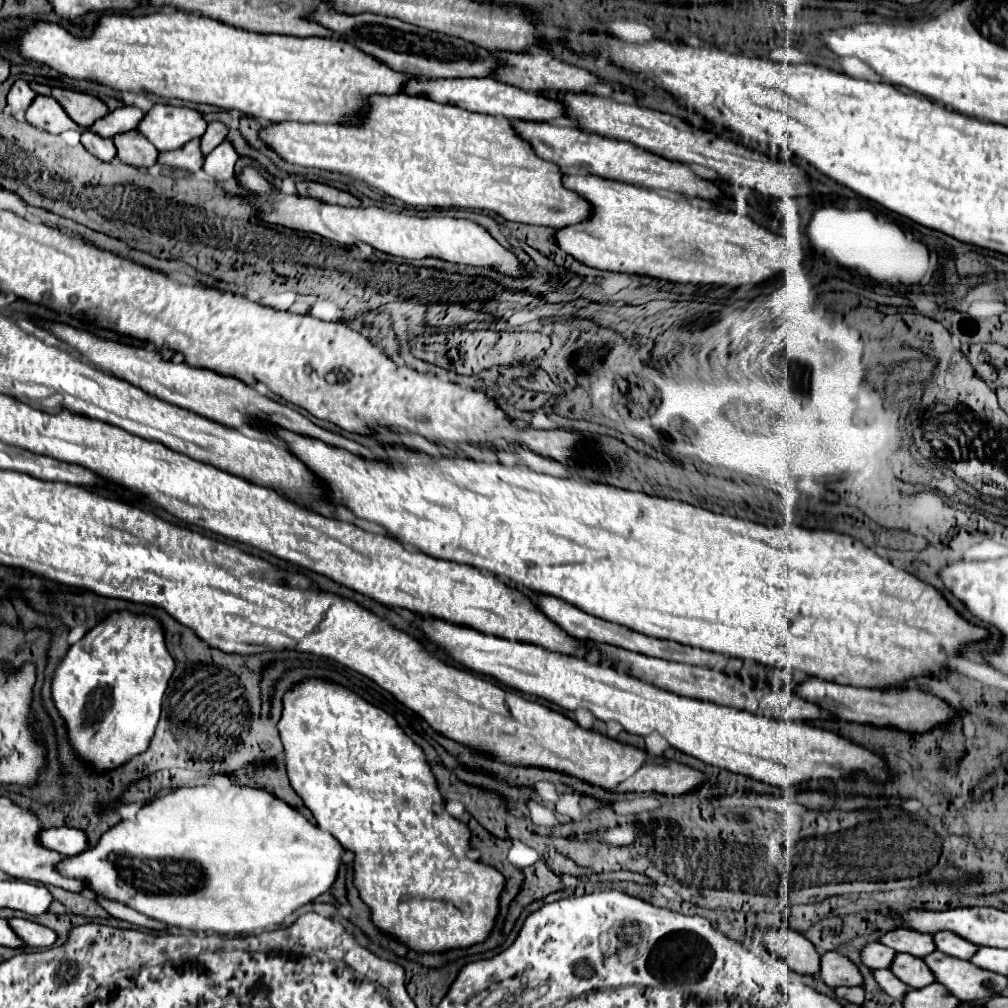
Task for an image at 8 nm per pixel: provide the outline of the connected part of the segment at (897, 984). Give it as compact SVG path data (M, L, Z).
M874 970L874 978L876 978L876 982L880 984L880 988L882 988L886 994L890 994L892 998L902 1000L904 994L908 992L908 986L906 986L902 980L898 980L890 970Z

